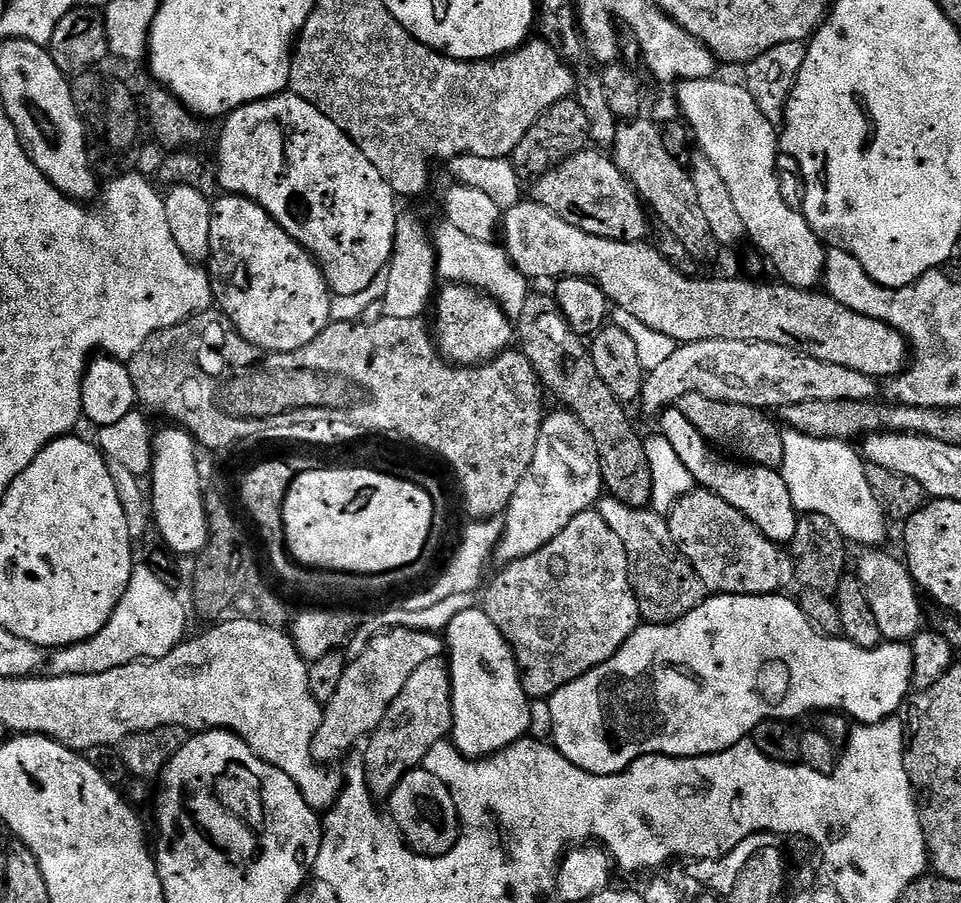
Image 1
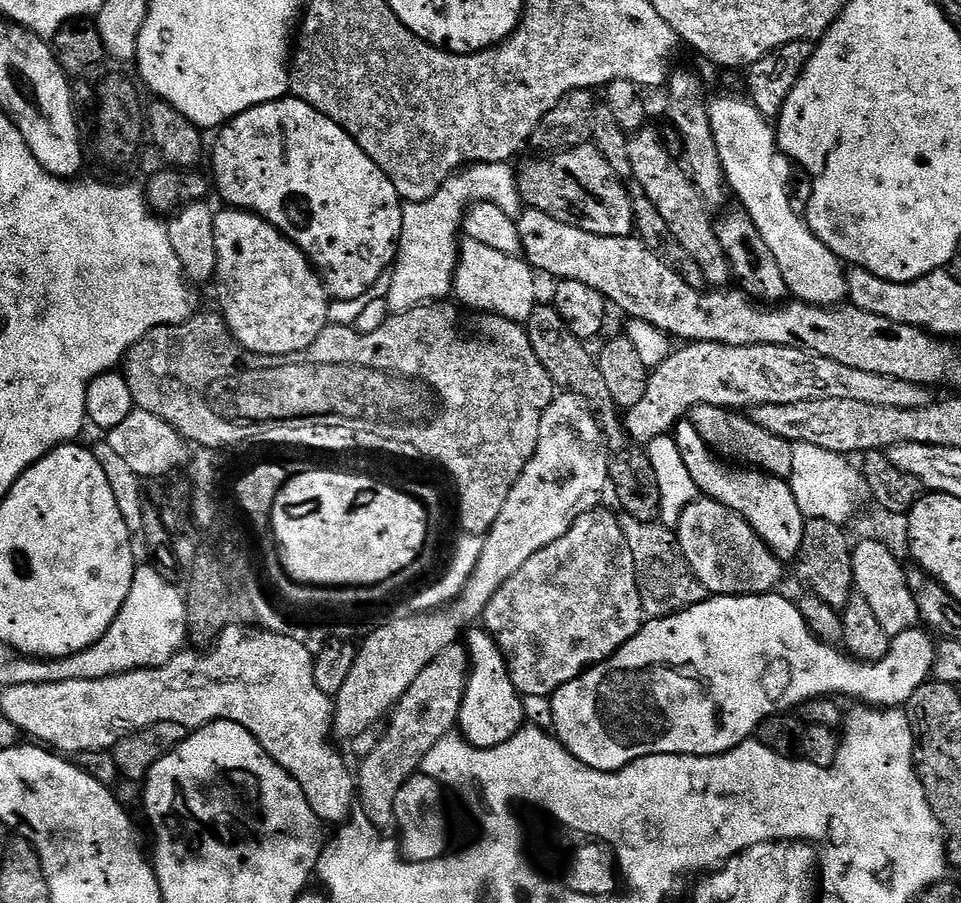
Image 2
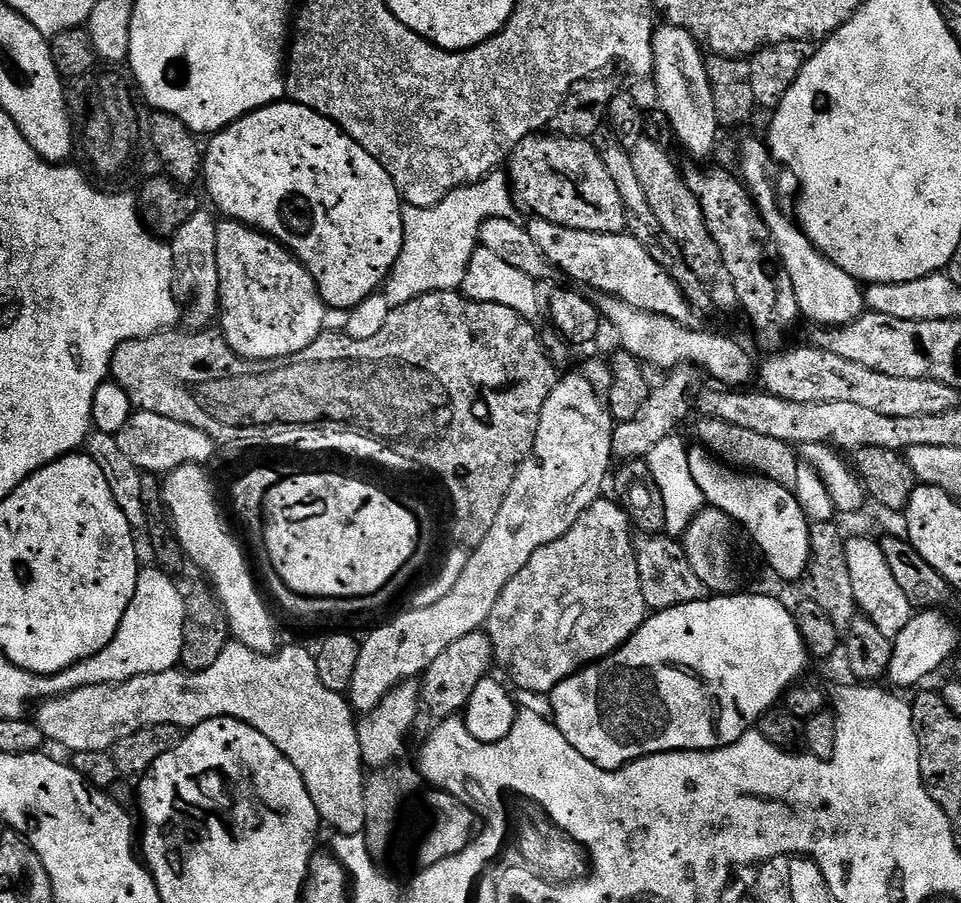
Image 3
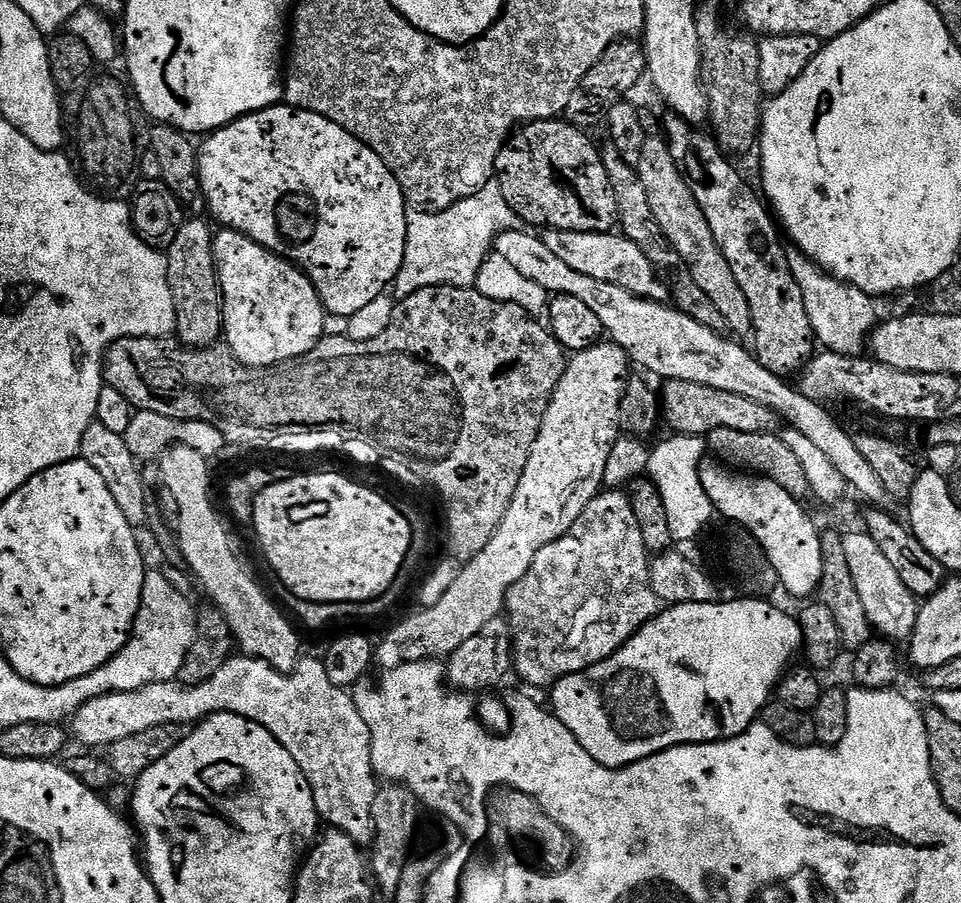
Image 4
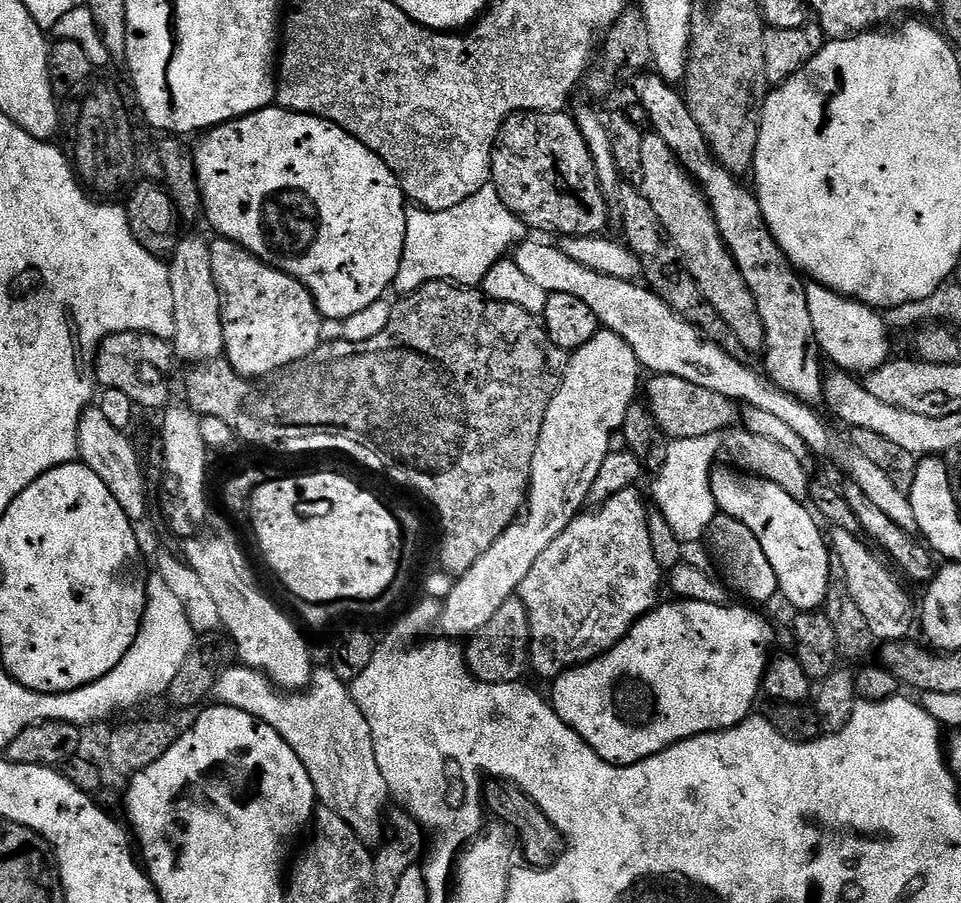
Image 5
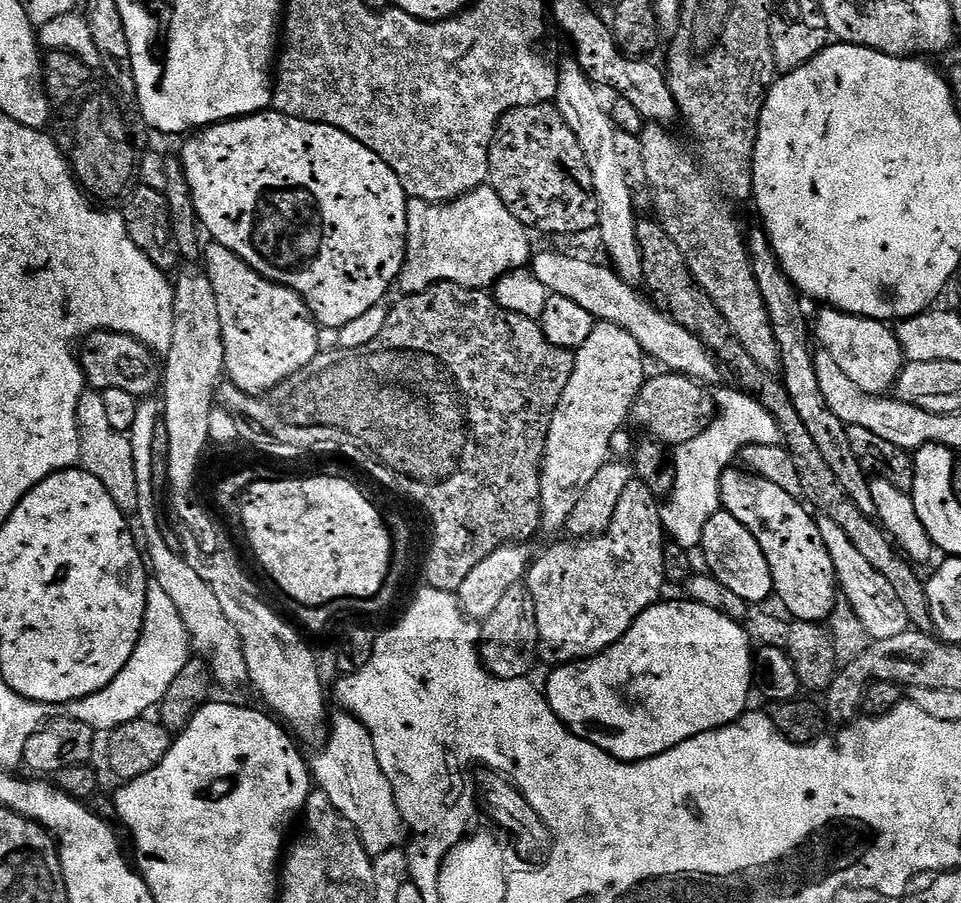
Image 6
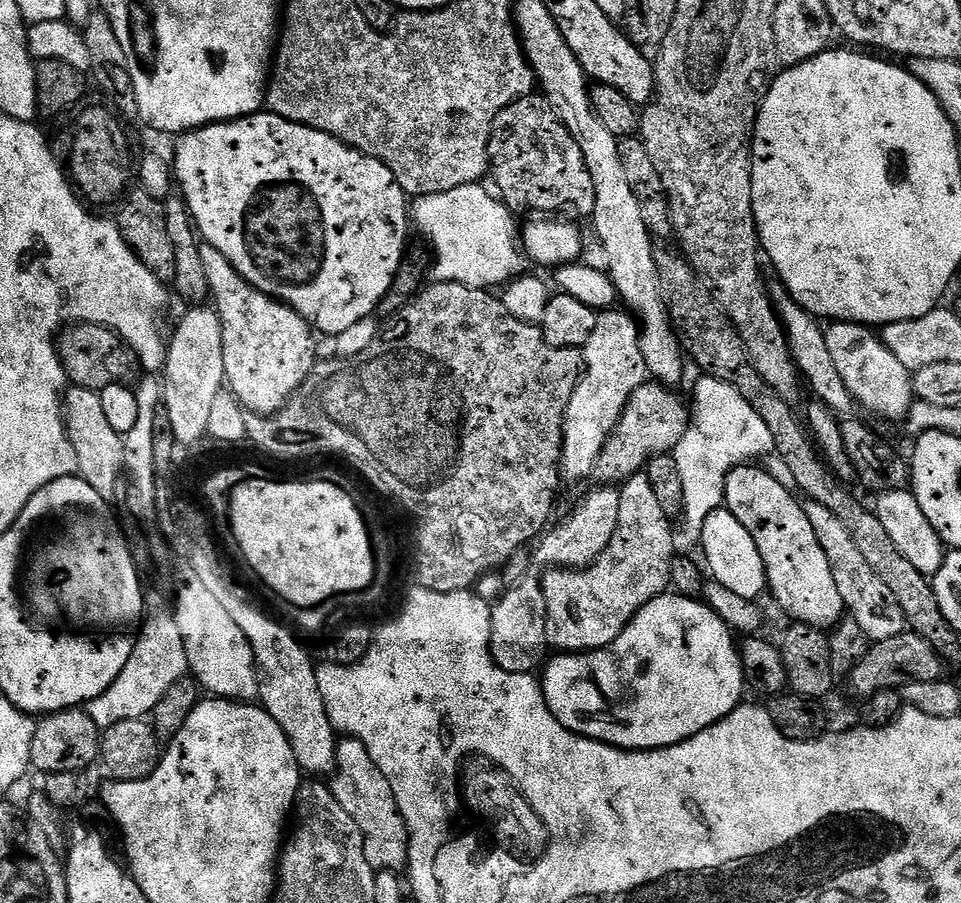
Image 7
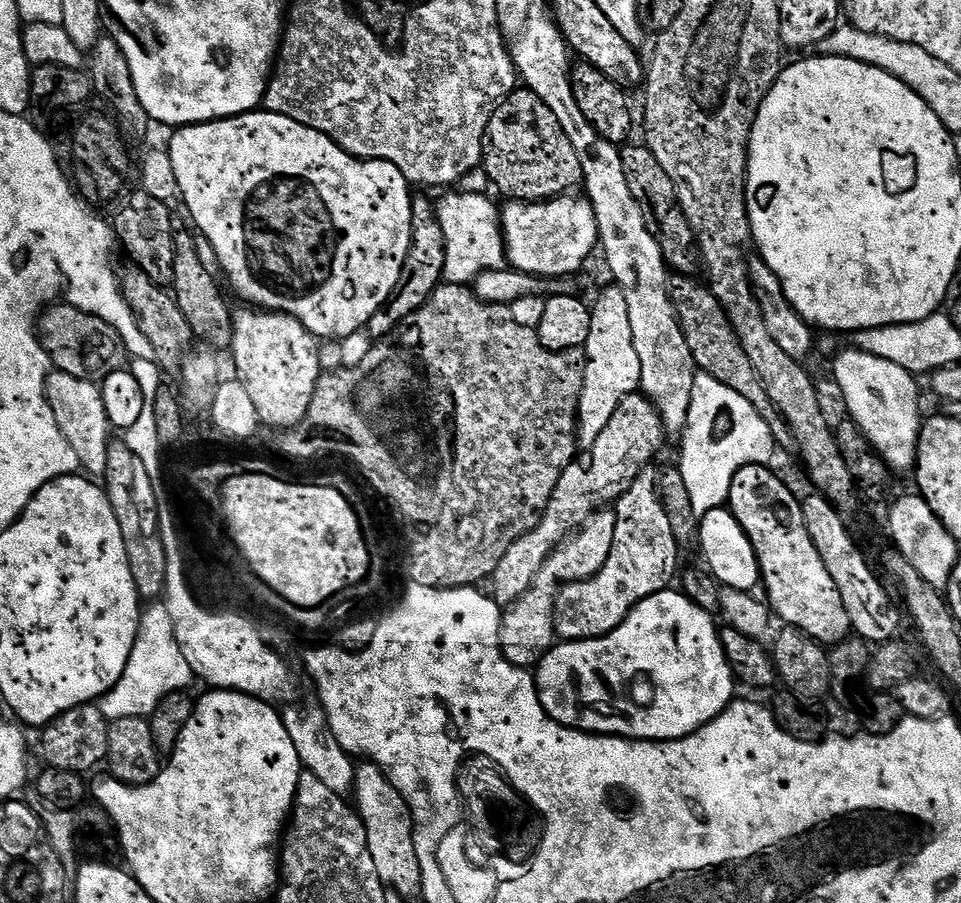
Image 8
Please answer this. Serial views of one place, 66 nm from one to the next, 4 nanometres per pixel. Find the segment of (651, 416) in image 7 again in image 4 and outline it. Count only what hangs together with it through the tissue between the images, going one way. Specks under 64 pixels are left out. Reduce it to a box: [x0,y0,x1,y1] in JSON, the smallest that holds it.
[660,380,778,436]

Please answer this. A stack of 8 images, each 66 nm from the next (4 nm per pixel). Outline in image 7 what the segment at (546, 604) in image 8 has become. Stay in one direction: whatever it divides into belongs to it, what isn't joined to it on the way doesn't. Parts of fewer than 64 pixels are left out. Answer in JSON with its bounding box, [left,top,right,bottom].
[488,486,620,674]

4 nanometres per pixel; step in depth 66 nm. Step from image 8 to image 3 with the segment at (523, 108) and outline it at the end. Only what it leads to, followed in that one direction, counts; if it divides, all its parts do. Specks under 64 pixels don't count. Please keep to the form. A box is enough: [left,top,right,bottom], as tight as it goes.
[506,134,628,234]

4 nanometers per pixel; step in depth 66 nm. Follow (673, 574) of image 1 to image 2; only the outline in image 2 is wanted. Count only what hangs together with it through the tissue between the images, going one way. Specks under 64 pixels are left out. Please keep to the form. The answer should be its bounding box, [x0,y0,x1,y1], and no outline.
[619,514,705,617]

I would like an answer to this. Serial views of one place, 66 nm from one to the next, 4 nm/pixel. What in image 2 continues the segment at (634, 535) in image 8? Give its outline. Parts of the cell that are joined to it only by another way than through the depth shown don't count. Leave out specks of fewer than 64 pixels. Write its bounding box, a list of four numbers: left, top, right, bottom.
[482,507,646,697]

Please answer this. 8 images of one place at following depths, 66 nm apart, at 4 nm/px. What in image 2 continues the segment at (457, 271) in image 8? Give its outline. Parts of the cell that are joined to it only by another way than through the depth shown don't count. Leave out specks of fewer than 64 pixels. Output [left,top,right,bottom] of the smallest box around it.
[387,163,522,314]

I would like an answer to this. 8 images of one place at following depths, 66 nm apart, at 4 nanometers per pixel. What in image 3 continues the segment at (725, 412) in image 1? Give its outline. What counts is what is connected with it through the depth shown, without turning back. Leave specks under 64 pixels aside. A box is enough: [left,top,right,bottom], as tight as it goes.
[696,417,802,491]

